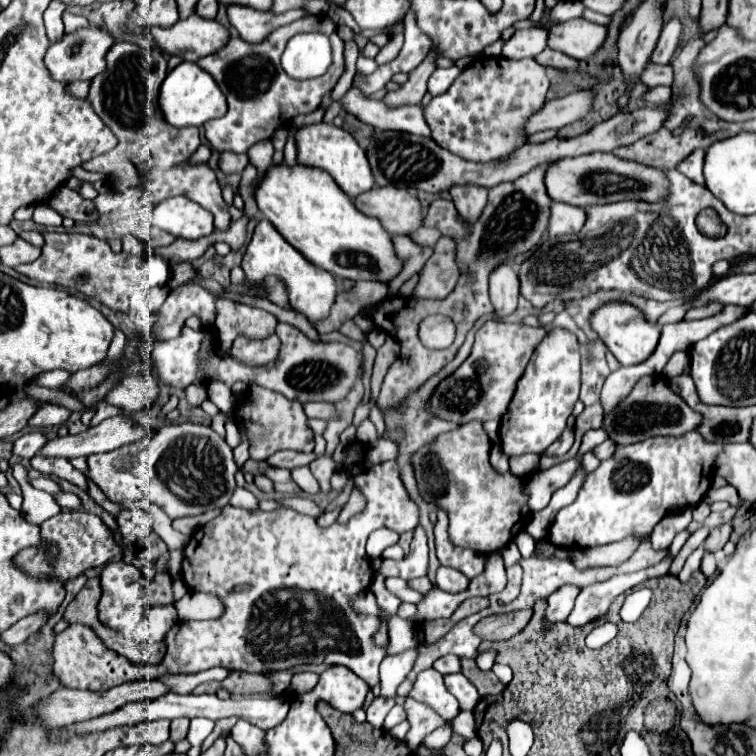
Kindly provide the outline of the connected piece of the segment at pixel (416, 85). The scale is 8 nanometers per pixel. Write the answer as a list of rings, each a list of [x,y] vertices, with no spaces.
[[[432,49],[428,53],[428,57],[414,71],[410,71],[408,81],[398,91],[388,91],[382,101],[386,105],[392,105],[392,107],[396,107],[396,105],[420,105],[422,97],[428,91],[426,83],[436,69],[436,57],[438,57],[438,51]]]

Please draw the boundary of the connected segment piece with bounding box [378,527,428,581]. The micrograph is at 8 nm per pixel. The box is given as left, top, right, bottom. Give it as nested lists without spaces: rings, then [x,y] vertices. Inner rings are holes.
[[[422,527],[414,529],[414,539],[412,539],[412,549],[402,561],[394,559],[382,559],[382,565],[378,569],[386,577],[402,577],[402,579],[416,579],[424,577],[428,571],[428,545],[426,545],[426,535]]]

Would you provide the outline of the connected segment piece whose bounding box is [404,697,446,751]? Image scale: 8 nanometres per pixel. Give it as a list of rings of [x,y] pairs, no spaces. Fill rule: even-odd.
[[[412,697],[406,699],[404,709],[406,709],[408,721],[410,721],[410,731],[408,731],[408,735],[406,735],[404,741],[408,743],[408,747],[412,751],[418,749],[418,745],[422,743],[422,739],[428,733],[432,733],[434,729],[438,729],[438,727],[442,727],[446,723],[436,711],[432,711],[428,705],[422,705],[422,703],[414,701]]]

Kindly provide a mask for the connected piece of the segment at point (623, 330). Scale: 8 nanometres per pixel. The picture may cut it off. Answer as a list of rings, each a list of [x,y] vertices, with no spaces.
[[[610,301],[610,303],[604,303],[602,307],[598,307],[590,315],[590,327],[598,333],[600,341],[608,347],[608,351],[622,365],[638,365],[638,363],[646,361],[654,353],[658,339],[660,339],[658,325],[650,323],[638,307],[634,307],[626,301]]]

